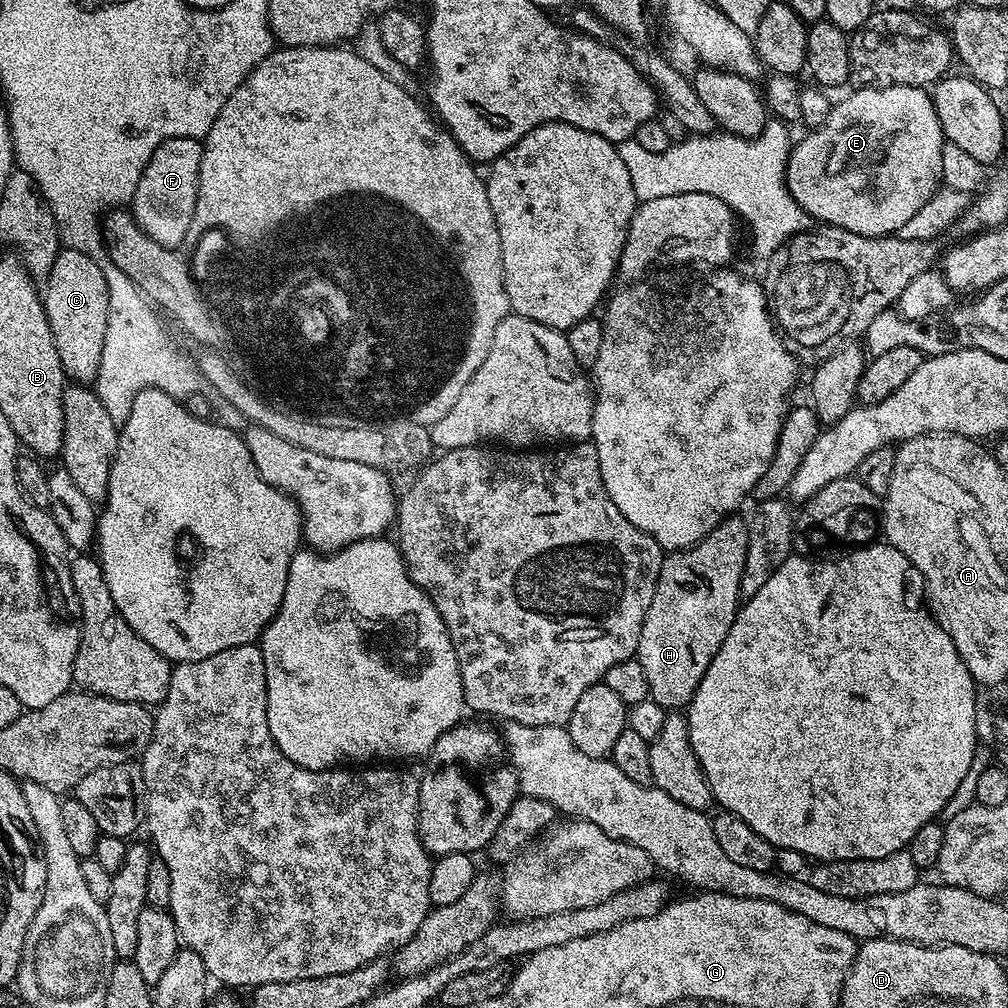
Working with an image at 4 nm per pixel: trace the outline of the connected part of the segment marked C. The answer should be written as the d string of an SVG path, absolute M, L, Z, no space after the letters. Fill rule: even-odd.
M65 247L54 258L54 266L42 288L42 299L65 377L78 384L91 385L102 362L102 342L110 310L106 278L99 263L87 252Z

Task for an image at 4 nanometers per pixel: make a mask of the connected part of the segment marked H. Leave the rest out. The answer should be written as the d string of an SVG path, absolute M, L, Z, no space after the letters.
M733 514L721 520L720 525L699 542L689 548L669 551L662 562L662 570L654 586L654 598L650 598L650 610L646 610L646 618L642 622L635 659L640 661L642 670L646 670L649 697L666 710L687 709L742 607L740 583L743 567L746 566L748 524L738 517Z

